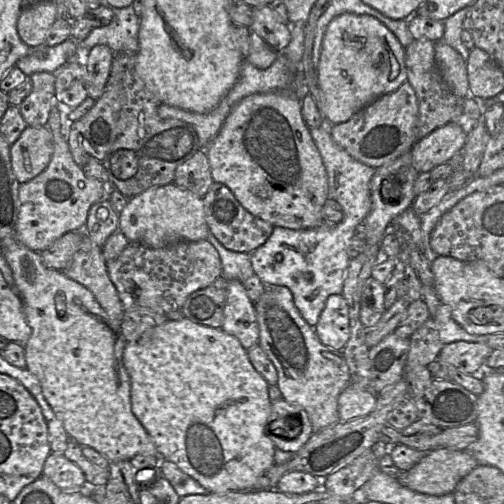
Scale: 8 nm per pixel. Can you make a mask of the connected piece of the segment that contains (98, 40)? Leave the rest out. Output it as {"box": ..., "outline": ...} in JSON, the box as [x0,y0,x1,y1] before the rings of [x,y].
{"box":[77,6,140,60],"outline":[[[133,6],[113,8],[112,21],[103,27],[96,27],[77,46],[92,49],[96,45],[107,45],[115,55],[127,55],[133,60],[139,50],[138,34],[140,18]]]}

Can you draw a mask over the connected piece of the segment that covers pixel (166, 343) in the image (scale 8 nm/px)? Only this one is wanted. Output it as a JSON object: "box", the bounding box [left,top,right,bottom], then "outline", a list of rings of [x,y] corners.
{"box":[122,317,275,493],"outline":[[[183,317],[180,320],[167,320],[160,326],[144,332],[136,343],[127,343],[122,353],[123,365],[130,377],[131,409],[135,417],[153,440],[161,459],[175,464],[182,472],[196,480],[209,493],[243,492],[255,490],[257,480],[274,464],[275,446],[266,434],[266,424],[271,413],[267,381],[251,364],[247,351],[234,336],[221,328],[211,328],[192,322]]]}

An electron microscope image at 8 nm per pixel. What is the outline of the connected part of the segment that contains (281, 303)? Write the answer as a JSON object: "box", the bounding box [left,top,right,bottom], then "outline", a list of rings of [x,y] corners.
{"box":[254,283,351,432],"outline":[[[263,283],[264,292],[254,303],[259,326],[259,346],[274,365],[278,381],[276,386],[282,399],[302,407],[307,413],[314,432],[339,422],[338,396],[351,383],[349,368],[342,352],[332,351],[324,346],[316,332],[301,317],[296,308],[291,291],[284,286]]]}

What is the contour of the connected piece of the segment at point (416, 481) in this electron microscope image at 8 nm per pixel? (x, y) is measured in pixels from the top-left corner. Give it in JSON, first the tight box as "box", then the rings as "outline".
{"box":[397,448,477,496],"outline":[[[436,448],[397,478],[415,492],[439,496],[454,492],[459,481],[477,466],[467,450]]]}

